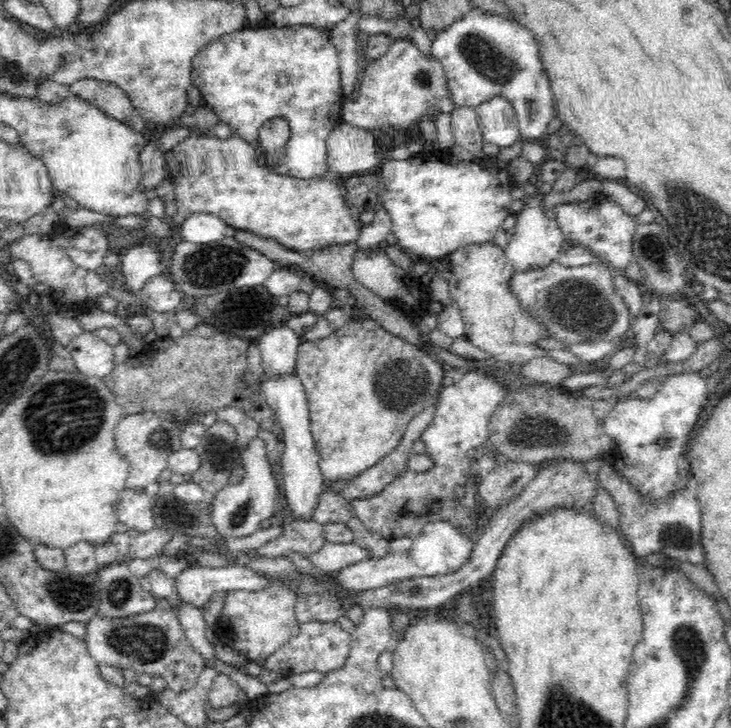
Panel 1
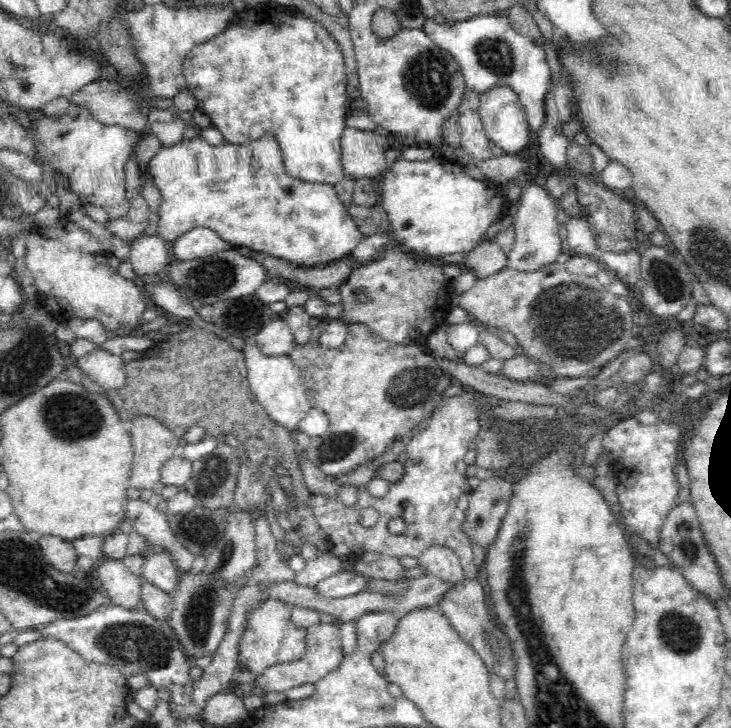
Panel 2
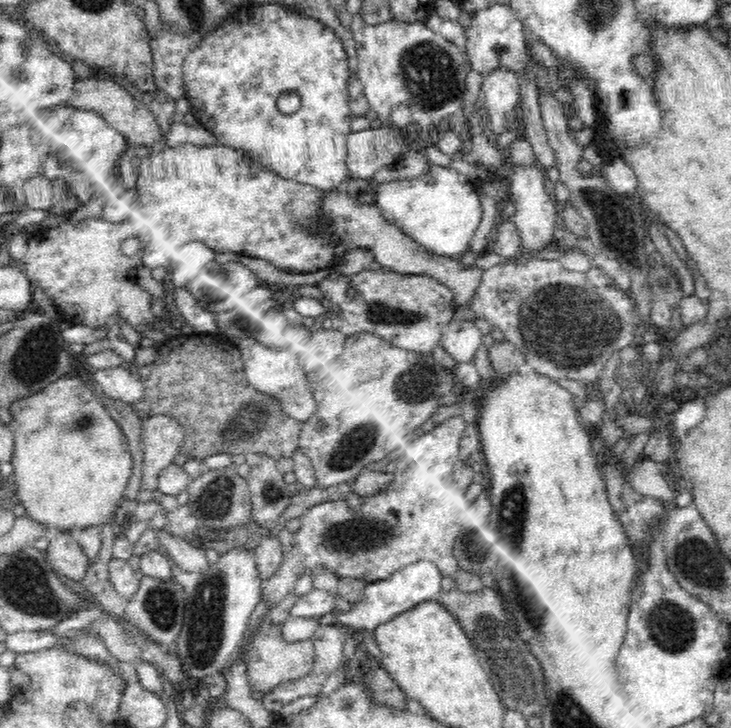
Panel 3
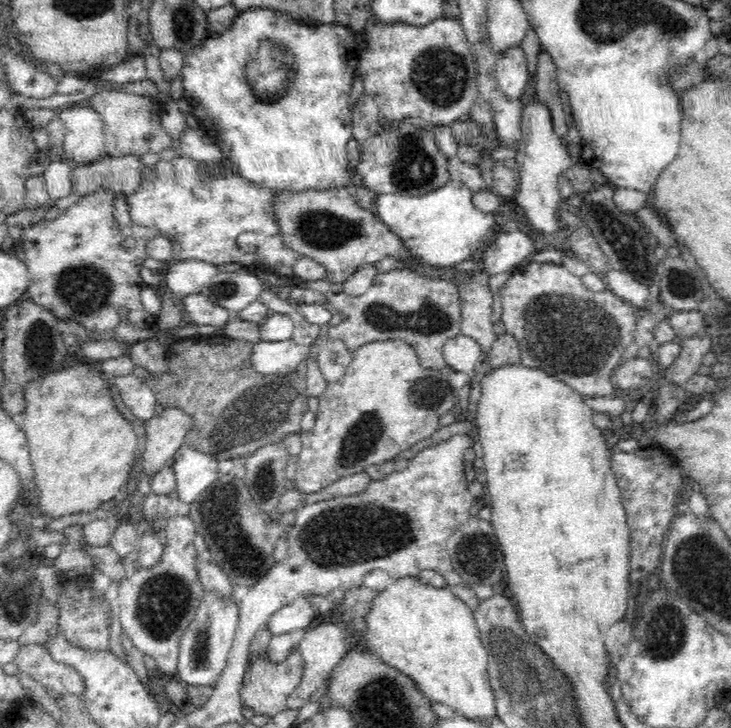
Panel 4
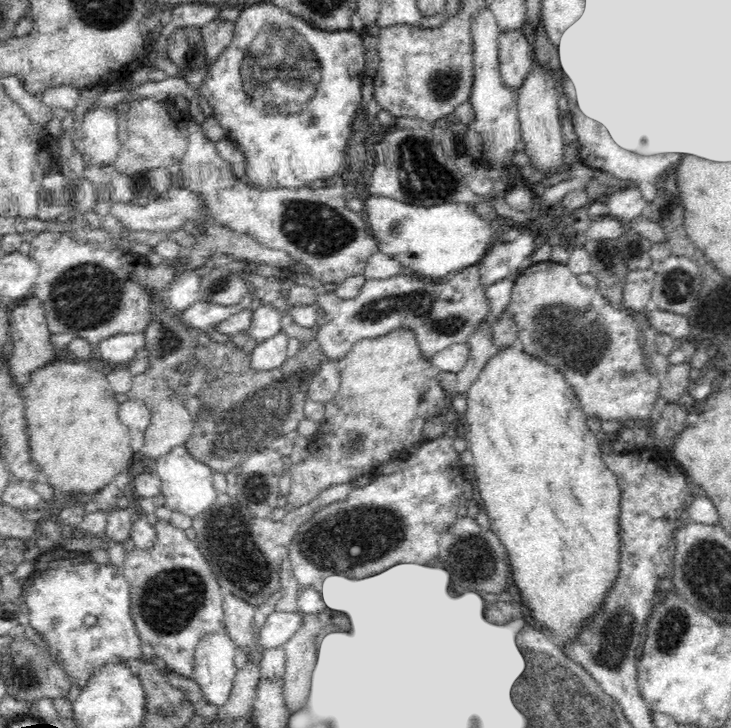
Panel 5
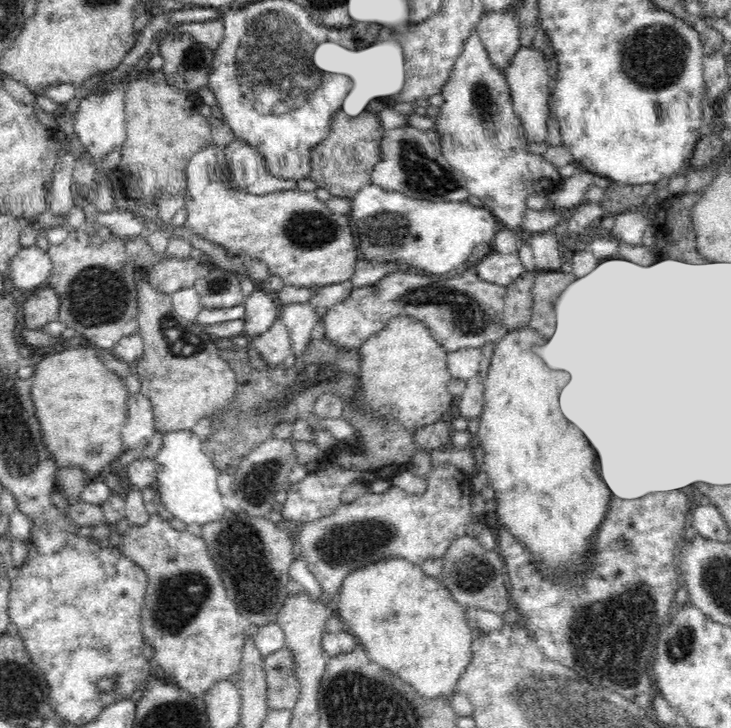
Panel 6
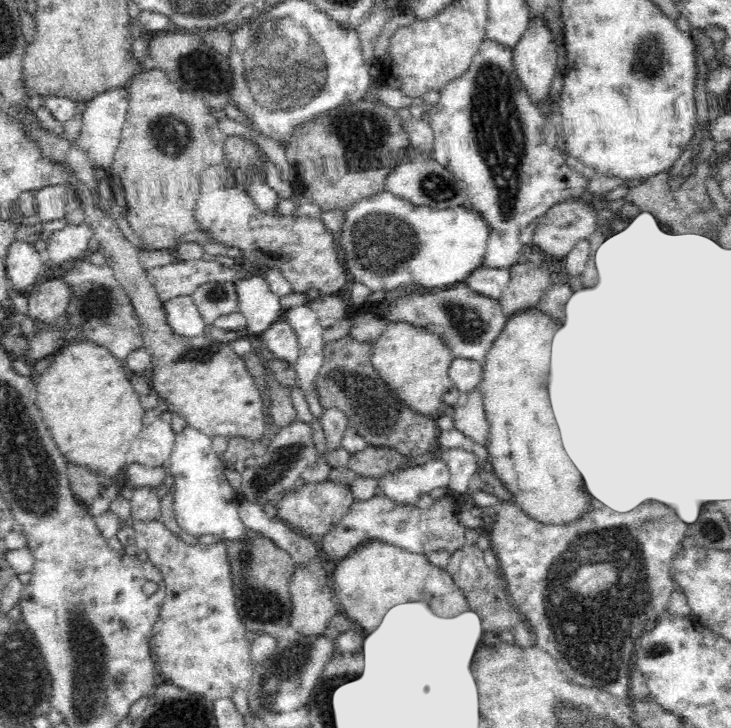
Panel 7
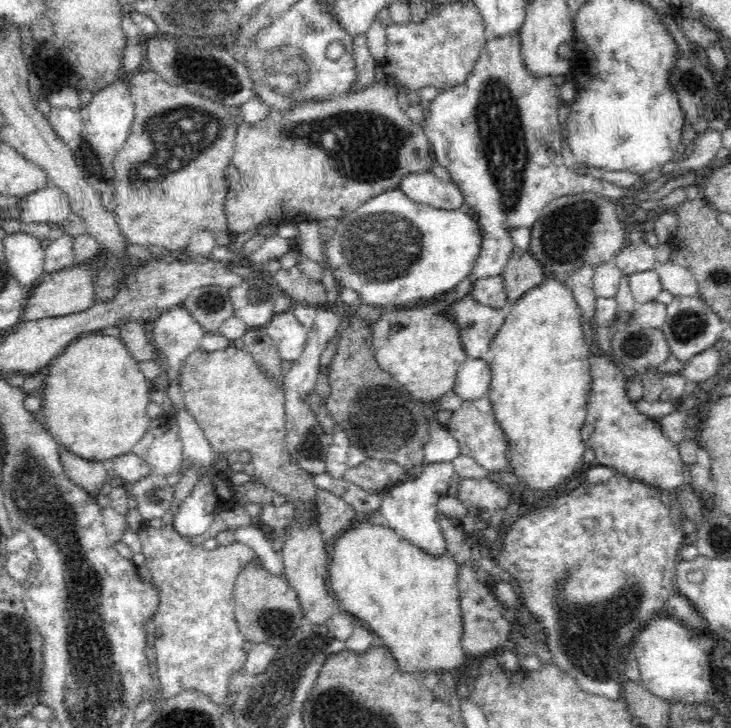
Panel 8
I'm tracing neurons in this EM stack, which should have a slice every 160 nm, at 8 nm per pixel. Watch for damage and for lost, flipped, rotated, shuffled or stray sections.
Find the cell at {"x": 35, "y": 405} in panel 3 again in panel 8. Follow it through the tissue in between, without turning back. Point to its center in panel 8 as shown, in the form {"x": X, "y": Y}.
{"x": 96, "y": 399}

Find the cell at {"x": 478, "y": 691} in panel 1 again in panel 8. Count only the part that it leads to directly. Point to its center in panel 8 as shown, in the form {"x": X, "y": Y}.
{"x": 412, "y": 599}

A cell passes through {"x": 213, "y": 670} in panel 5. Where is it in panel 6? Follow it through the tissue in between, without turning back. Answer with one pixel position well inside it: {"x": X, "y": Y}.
{"x": 222, "y": 700}

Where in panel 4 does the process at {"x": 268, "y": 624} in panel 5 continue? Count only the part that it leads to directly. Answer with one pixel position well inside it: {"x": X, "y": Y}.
{"x": 298, "y": 615}

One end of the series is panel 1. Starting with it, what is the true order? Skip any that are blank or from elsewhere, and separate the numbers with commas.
1, 2, 3, 4, 5, 6, 7, 8

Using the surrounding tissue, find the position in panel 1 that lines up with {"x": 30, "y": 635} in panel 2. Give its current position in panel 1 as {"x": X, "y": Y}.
{"x": 29, "y": 632}

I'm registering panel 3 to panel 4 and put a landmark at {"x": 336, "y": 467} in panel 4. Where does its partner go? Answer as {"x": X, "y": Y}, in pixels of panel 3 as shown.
{"x": 339, "y": 472}

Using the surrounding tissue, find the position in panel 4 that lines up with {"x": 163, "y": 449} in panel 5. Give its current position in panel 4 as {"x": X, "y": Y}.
{"x": 172, "y": 444}

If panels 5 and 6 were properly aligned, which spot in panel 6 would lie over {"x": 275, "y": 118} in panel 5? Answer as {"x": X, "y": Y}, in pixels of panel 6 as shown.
{"x": 271, "y": 113}

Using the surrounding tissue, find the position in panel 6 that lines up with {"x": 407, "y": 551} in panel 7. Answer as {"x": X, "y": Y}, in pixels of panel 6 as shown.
{"x": 403, "y": 552}

